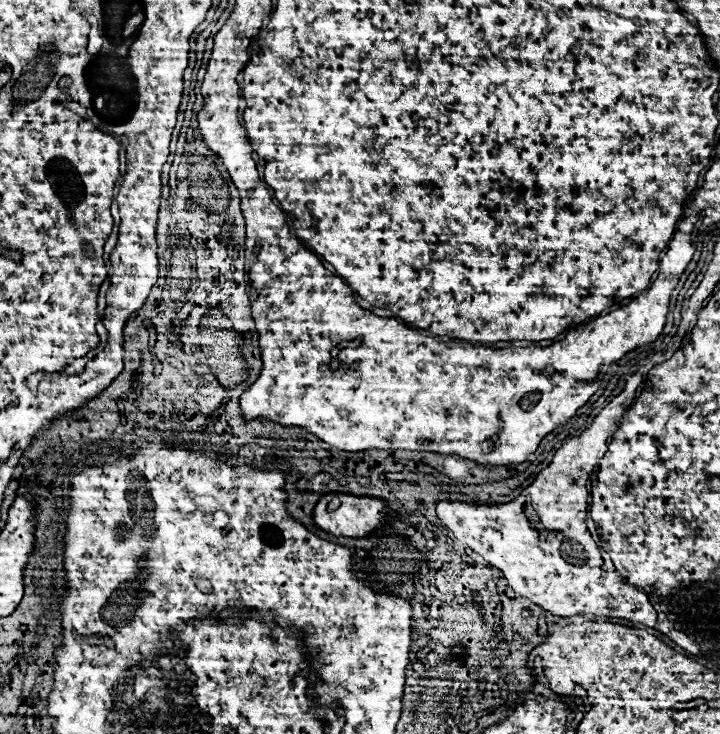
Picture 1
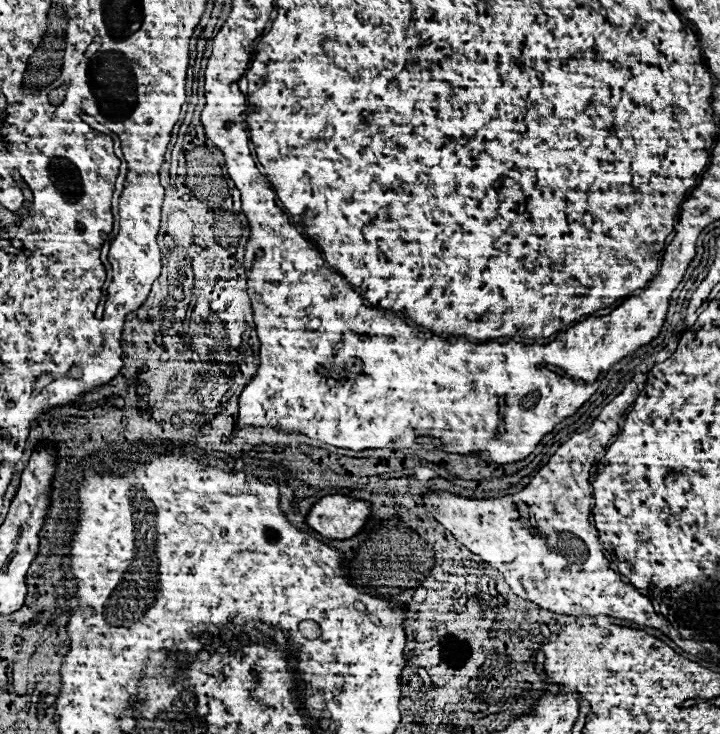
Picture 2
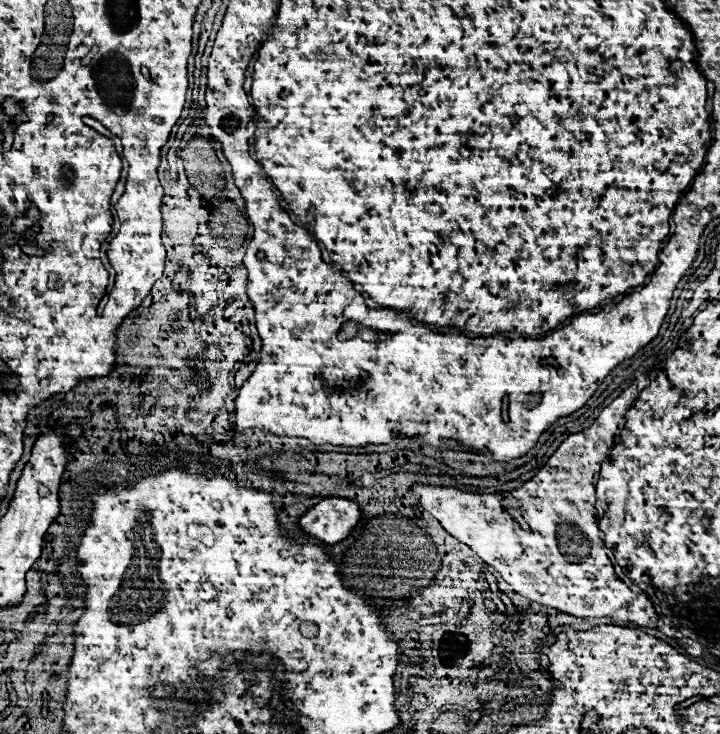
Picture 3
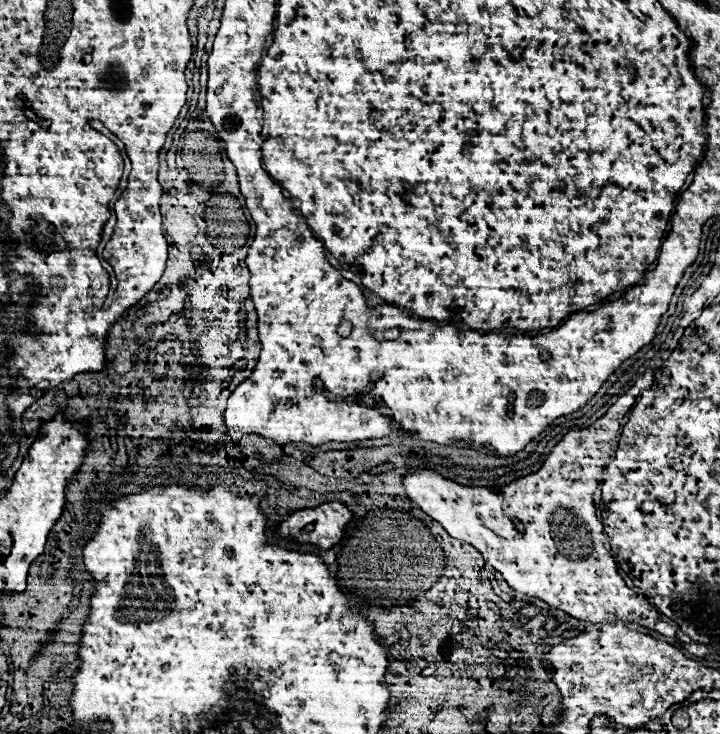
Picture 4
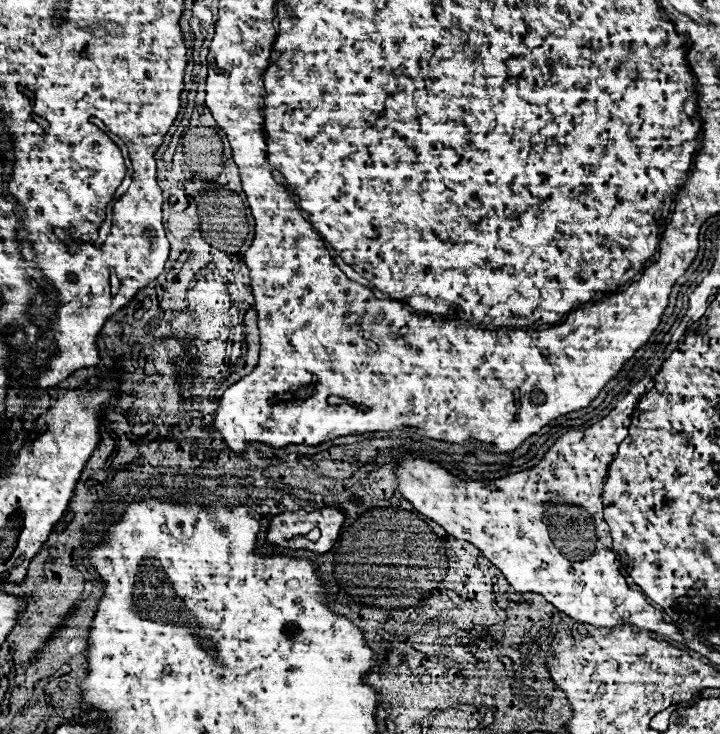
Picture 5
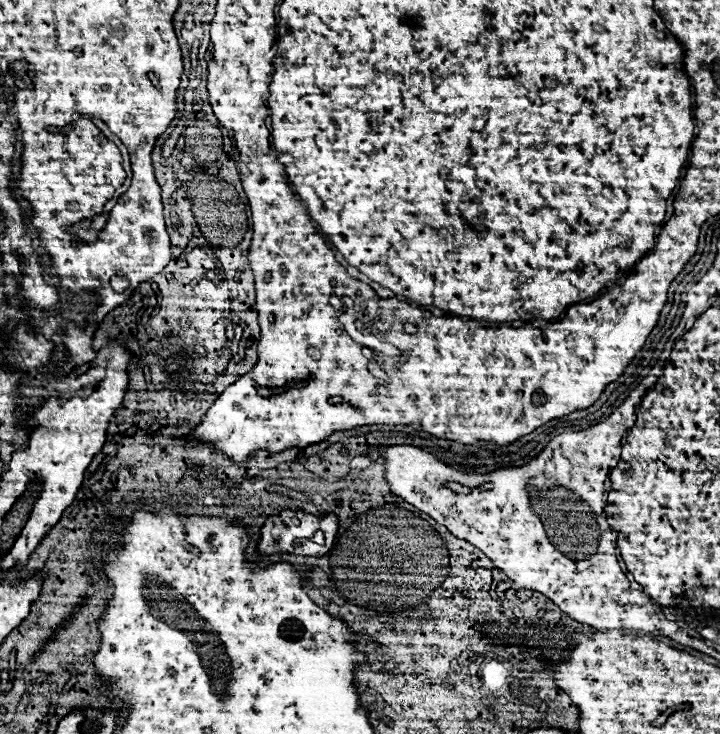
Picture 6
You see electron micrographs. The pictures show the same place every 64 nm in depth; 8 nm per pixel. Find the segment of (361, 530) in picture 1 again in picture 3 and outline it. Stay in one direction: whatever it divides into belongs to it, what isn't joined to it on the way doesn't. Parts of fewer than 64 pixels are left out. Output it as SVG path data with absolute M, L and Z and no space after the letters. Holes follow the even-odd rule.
M326 498L298 518L298 526L310 538L322 544L342 542L360 522L360 506L346 498Z

